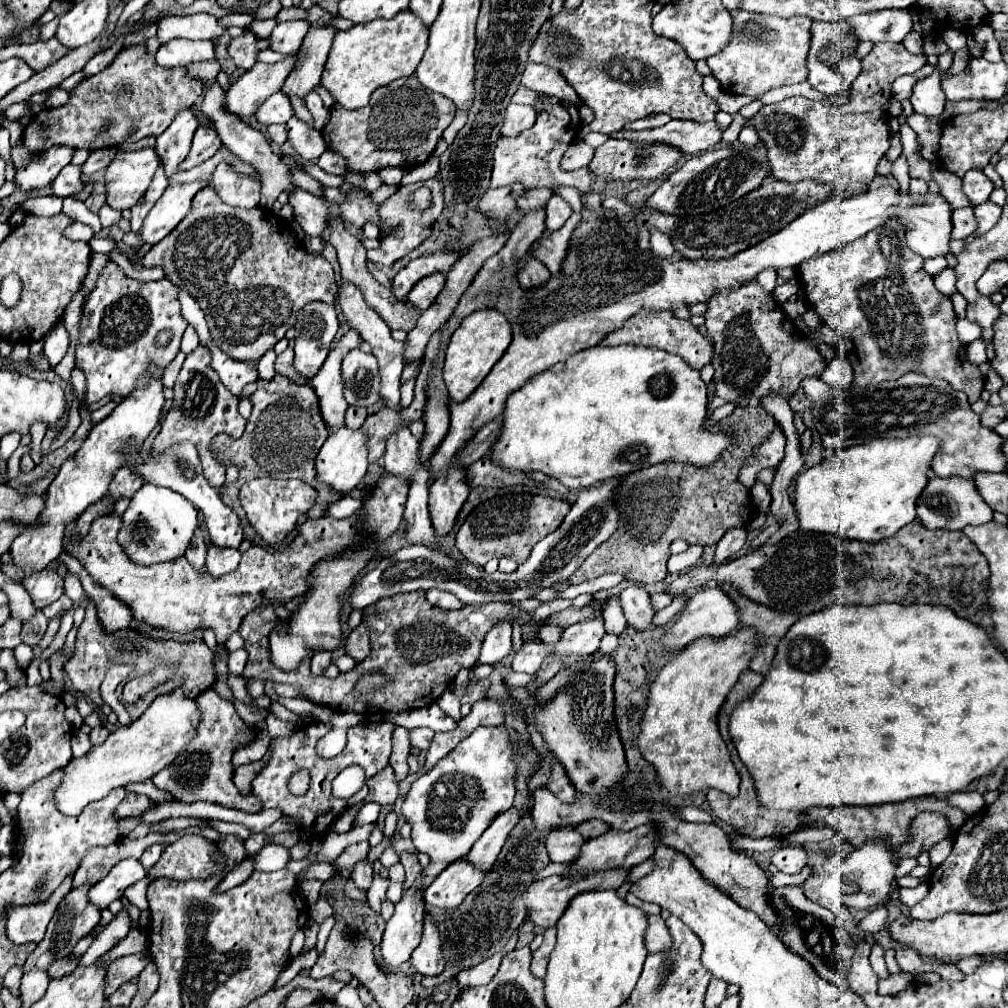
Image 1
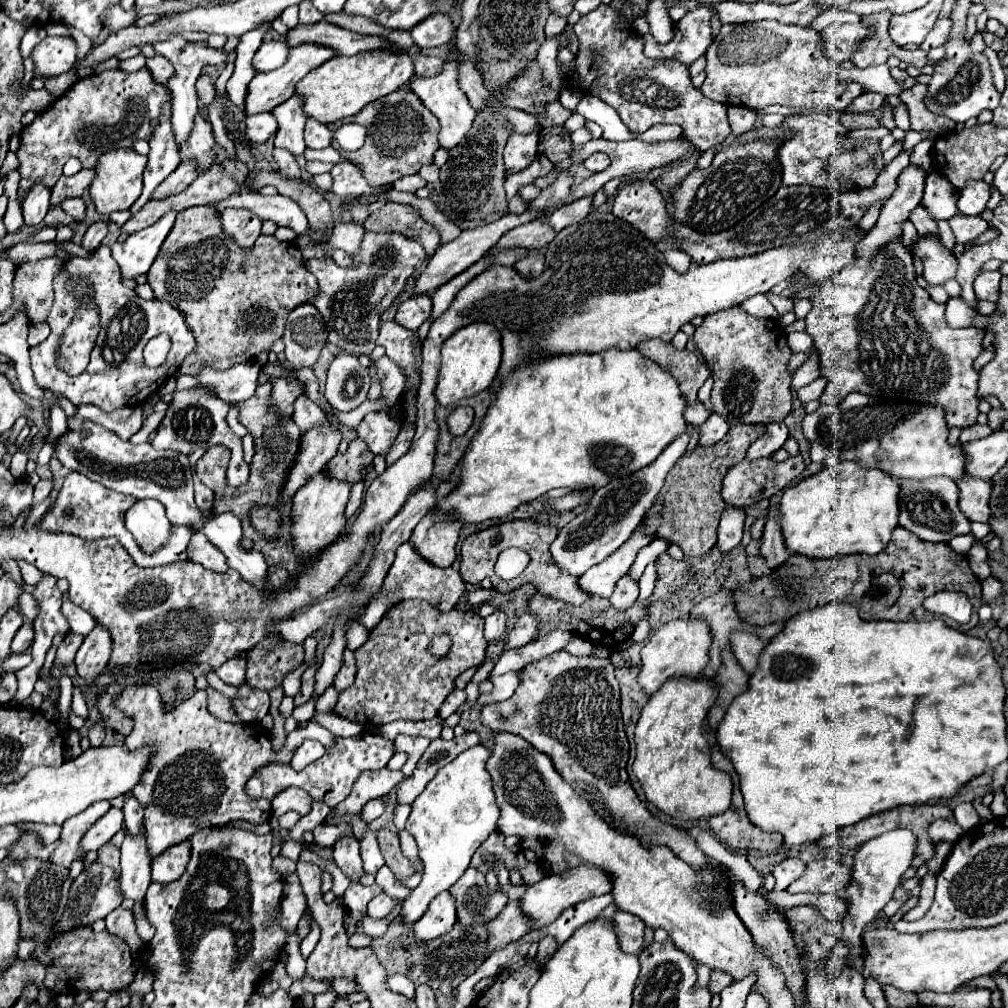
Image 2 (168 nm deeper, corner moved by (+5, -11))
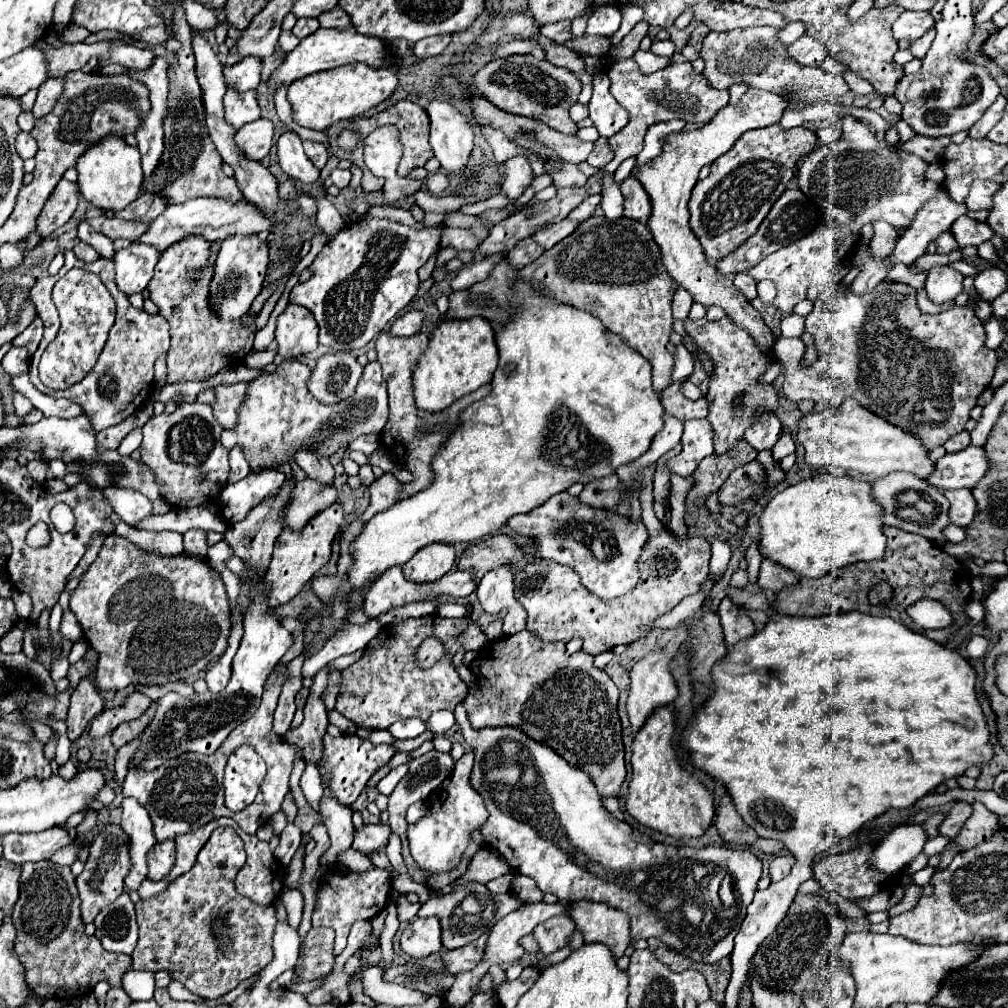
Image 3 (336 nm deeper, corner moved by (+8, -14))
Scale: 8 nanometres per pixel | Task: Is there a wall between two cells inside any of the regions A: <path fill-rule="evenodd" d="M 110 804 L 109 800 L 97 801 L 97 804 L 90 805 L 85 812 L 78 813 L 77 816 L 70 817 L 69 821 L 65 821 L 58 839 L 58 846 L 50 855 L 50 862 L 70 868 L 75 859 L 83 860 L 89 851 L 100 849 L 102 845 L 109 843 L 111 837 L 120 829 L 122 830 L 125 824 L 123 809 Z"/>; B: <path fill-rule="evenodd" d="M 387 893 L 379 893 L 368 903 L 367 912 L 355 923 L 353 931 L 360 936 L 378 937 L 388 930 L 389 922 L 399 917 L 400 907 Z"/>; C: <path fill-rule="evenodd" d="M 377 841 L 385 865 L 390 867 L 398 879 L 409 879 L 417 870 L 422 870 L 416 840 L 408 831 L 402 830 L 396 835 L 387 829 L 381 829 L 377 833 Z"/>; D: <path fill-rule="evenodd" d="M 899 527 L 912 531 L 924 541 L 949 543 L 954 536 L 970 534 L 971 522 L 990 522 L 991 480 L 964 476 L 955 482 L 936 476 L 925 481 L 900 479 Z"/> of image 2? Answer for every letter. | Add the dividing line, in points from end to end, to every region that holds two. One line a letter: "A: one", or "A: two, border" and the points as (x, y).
A: two, border (112, 807), (81, 838), (80, 848), (85, 853)
B: two, border (397, 904), (388, 916), (381, 918), (375, 918), (367, 911)
C: two, border (397, 835), (402, 854), (416, 870)
D: two, border (955, 482), (958, 490), (958, 506), (961, 513), (970, 522)

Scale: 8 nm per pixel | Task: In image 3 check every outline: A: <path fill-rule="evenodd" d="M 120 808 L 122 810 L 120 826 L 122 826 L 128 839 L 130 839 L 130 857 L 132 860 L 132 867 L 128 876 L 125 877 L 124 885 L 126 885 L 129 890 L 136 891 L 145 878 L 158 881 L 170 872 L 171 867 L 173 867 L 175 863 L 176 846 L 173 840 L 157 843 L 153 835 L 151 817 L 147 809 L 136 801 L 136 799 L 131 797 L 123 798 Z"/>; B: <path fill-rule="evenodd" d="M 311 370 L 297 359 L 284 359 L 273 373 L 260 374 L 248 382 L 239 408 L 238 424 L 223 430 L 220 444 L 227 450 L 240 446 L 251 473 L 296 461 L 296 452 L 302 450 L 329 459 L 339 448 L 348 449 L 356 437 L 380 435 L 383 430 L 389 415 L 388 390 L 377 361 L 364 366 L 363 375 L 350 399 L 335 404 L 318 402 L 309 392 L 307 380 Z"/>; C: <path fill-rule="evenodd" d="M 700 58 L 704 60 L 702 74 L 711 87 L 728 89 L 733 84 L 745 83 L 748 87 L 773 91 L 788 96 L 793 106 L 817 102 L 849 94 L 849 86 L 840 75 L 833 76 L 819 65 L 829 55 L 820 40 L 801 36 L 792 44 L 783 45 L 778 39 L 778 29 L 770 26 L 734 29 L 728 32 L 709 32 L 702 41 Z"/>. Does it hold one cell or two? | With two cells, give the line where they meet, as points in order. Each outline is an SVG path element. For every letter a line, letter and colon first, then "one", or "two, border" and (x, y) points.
A: two, border (156, 843), (146, 854), (147, 877)
B: one
C: two, border (788, 47), (786, 52), (792, 59), (802, 65), (818, 67)

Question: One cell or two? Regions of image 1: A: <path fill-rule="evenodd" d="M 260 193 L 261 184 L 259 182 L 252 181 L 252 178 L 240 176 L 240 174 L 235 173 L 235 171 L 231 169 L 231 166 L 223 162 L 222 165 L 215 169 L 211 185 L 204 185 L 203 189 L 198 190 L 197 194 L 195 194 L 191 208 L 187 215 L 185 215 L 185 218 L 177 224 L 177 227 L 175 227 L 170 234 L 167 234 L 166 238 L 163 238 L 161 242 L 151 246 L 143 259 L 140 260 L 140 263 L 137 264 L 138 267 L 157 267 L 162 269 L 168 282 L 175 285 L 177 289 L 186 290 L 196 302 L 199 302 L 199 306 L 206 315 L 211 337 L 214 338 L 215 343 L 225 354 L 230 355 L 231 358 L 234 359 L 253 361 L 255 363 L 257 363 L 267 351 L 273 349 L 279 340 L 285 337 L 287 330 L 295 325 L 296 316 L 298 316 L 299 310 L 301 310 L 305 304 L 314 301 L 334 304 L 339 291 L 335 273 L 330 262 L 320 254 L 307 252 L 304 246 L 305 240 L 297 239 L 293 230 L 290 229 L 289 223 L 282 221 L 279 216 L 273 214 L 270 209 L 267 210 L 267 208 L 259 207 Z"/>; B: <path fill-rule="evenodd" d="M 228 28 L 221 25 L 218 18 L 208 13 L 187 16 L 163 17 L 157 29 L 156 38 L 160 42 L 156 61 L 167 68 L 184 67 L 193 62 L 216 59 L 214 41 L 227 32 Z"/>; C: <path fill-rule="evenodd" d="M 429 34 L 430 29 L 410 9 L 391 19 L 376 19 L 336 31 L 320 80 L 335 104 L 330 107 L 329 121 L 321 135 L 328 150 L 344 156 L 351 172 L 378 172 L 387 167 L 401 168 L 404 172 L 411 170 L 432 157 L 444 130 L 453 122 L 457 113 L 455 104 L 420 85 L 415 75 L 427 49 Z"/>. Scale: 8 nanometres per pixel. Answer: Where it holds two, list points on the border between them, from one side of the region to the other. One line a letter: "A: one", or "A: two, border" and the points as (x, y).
A: two, border (211, 184), (216, 194), (229, 205), (243, 209), (258, 207)
B: two, border (213, 41), (211, 39), (174, 38), (160, 44)
C: two, border (414, 74), (377, 87), (364, 106), (347, 109), (335, 103)

